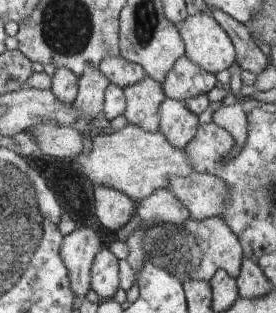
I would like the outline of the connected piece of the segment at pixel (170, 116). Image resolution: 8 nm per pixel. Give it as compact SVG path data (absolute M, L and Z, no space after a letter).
M166 97L158 109L160 132L174 148L185 149L196 136L198 116L186 108L184 101Z

